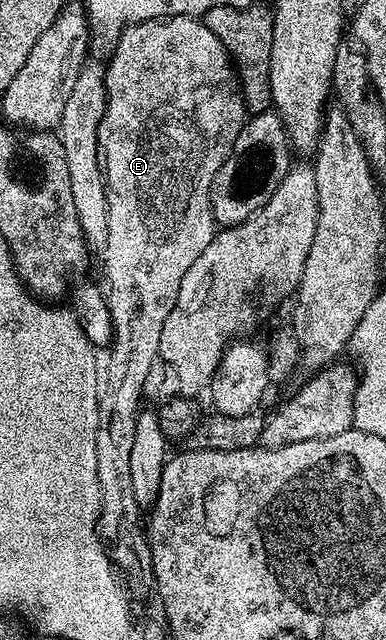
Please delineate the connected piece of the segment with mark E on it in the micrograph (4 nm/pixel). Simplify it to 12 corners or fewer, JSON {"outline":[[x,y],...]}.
{"outline":[[195,16],[128,26],[98,123],[112,354],[98,528],[152,571],[130,451],[246,110]]}

